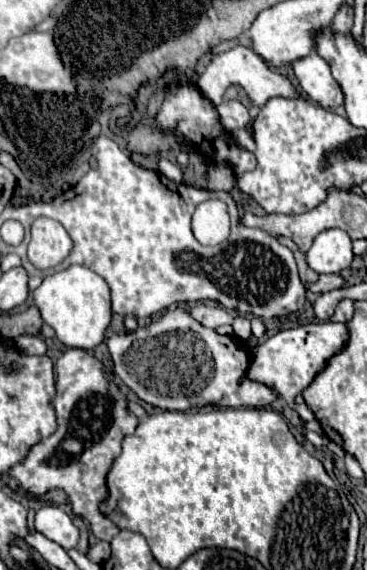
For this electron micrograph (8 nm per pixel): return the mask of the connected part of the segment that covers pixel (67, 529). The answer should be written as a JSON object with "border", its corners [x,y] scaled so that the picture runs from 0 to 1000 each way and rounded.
{"border":[[[117,888],[95,902],[95,926],[177,965],[210,961],[215,930],[166,888]]]}

